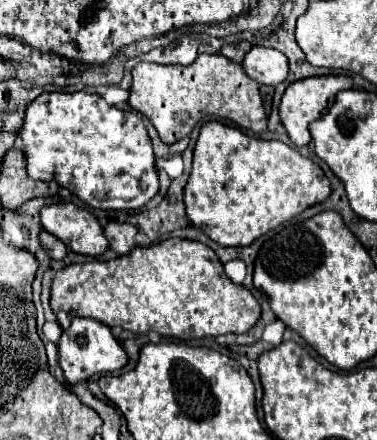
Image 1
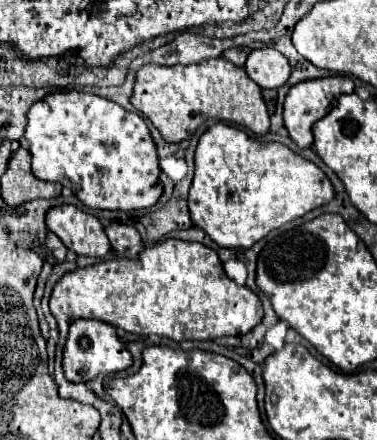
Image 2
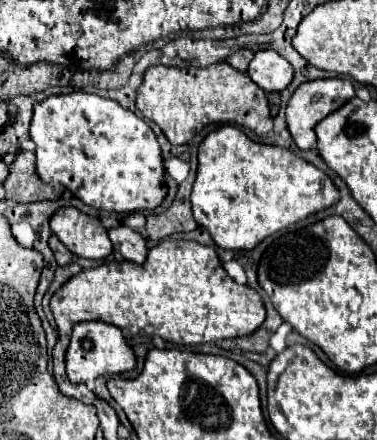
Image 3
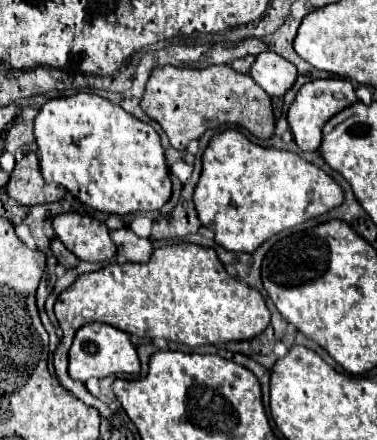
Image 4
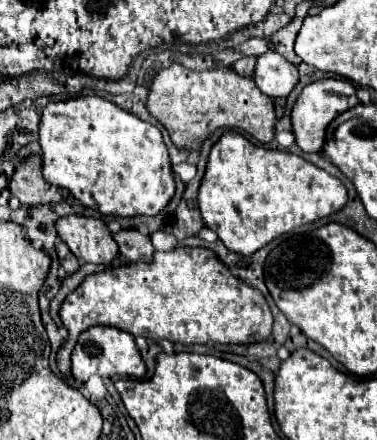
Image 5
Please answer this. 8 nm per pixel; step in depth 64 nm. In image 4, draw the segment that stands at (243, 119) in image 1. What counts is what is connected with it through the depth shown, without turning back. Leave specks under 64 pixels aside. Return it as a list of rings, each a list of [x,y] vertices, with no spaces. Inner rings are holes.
[[[228,64],[202,70],[158,66],[150,74],[140,106],[162,126],[176,150],[184,150],[190,140],[198,140],[206,130],[222,124],[238,124],[260,140],[268,140],[274,134],[270,96],[248,74],[240,74]]]

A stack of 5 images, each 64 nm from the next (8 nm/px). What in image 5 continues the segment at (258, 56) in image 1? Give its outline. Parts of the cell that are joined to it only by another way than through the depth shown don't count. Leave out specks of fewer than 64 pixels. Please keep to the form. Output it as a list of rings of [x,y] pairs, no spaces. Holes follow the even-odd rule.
[[[266,52],[258,58],[254,82],[270,98],[286,98],[298,84],[298,70],[278,52]]]

